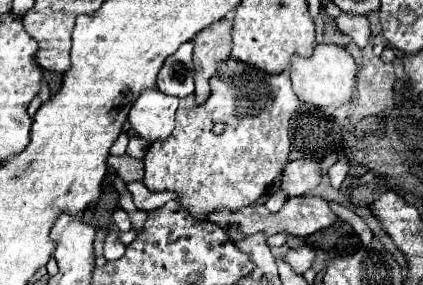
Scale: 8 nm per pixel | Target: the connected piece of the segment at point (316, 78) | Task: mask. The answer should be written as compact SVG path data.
M319 43L313 49L311 57L293 55L291 57L291 83L297 97L313 107L319 107L323 111L333 111L347 99L355 97L355 61L349 55L349 51L341 45L327 45Z

